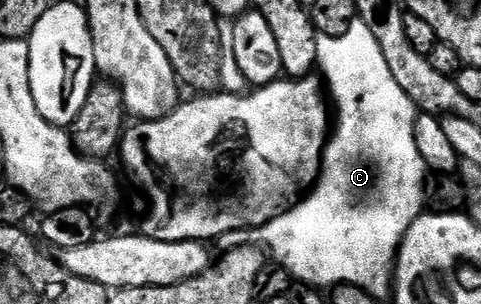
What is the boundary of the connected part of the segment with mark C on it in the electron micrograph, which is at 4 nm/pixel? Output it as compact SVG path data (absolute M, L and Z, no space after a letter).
M361 20L353 22L348 32L340 36L319 37L317 69L320 74L322 70L321 77L328 87L336 121L322 154L317 183L310 192L314 194L307 193L285 214L265 222L257 231L257 241L265 247L269 257L299 283L318 288L333 288L342 283L367 288L389 287L394 281L394 267L402 238L424 213L425 206L422 205L428 202L428 171L416 149L414 135L416 107L404 88L396 84L396 76L392 76L388 60L384 60L384 52L380 52L380 44L376 42L372 28Z

